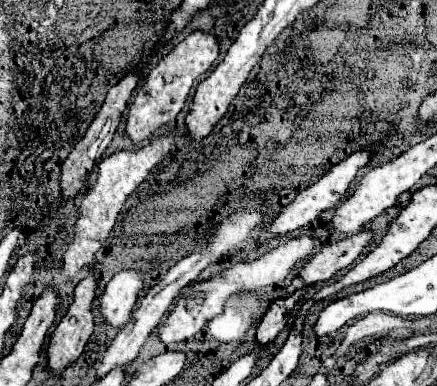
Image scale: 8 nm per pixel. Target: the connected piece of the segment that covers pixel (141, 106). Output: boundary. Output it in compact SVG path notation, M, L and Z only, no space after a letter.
M193 31L185 41L177 43L151 71L145 81L145 85L137 91L133 105L129 107L129 117L127 117L127 135L135 141L141 143L149 139L161 125L167 125L175 121L179 111L185 105L185 99L193 87L193 83L209 71L209 67L215 63L219 55L219 39L211 33L205 31Z

